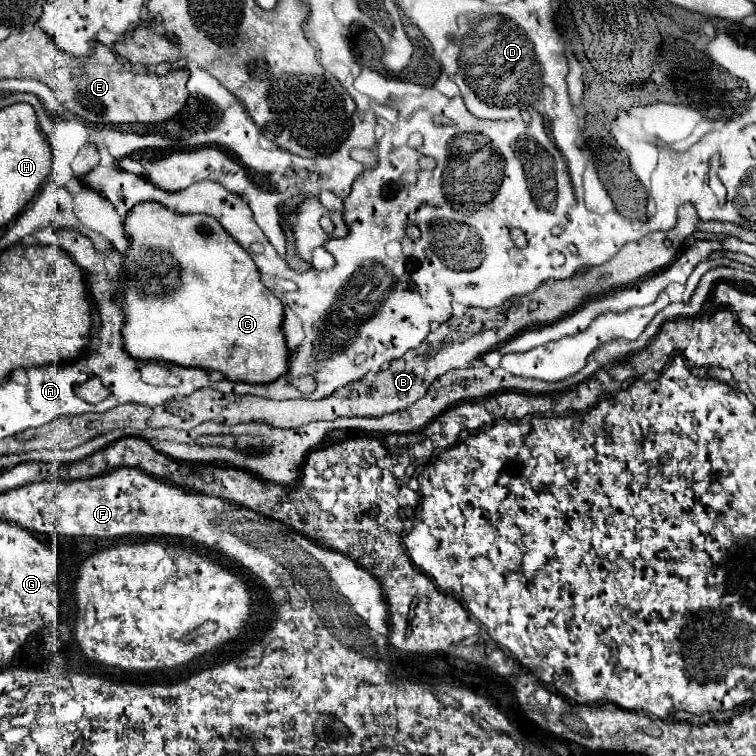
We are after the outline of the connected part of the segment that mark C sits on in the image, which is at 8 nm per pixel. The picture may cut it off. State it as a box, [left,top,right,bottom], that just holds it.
[115,201,287,383]

